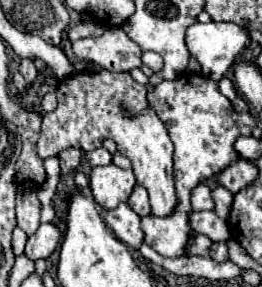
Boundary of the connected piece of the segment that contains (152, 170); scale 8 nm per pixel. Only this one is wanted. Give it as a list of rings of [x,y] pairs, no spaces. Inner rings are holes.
[[[81,73],[59,81],[57,101],[57,109],[43,115],[43,129],[37,143],[37,153],[41,159],[59,155],[69,147],[77,147],[77,143],[87,153],[93,147],[99,147],[103,139],[113,139],[117,143],[117,151],[131,161],[137,183],[147,189],[151,213],[155,217],[167,217],[177,209],[179,201],[173,185],[171,159],[173,143],[167,135],[165,125],[149,107],[147,89],[143,85],[133,81],[129,73]],[[121,105],[125,105],[127,111],[123,111]],[[129,111],[135,113],[135,117],[129,117]]]

